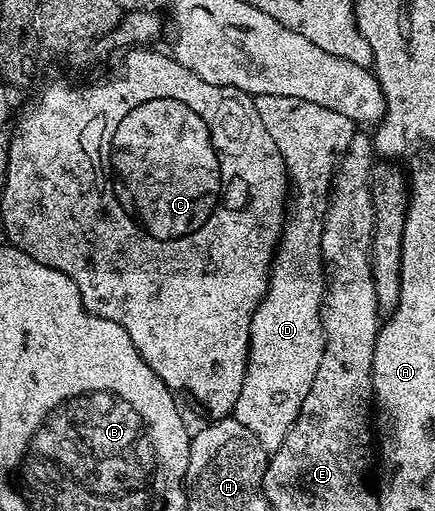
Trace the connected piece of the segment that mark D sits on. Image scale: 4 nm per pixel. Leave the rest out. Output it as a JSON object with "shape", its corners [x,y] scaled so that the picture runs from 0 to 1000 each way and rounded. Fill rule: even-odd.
{"shape":[[[593,186],[584,198],[593,227],[602,227],[602,243],[611,243],[611,258],[621,258],[621,266],[630,266],[630,282],[639,282],[664,350],[676,354],[667,372],[667,417],[625,509],[616,568],[575,634],[570,718],[556,744],[556,767],[547,767],[538,814],[575,838],[575,845],[584,845],[607,875],[628,883],[657,861],[671,824],[694,798],[694,783],[703,783],[703,767],[713,767],[731,712],[740,712],[749,523],[736,472],[745,417],[754,413],[766,382],[763,352],[782,313],[823,254],[784,221],[703,196]],[[680,348],[701,348],[708,356],[680,354]]]}

